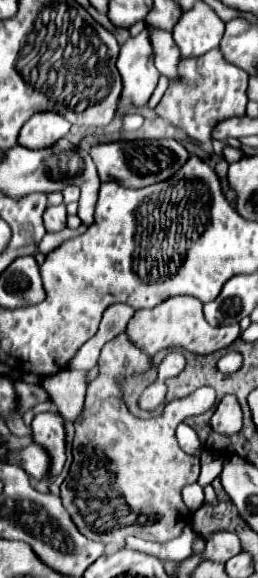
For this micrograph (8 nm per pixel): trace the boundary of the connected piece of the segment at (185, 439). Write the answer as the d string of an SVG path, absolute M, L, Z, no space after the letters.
M182 423L176 429L176 437L178 437L178 443L180 443L180 447L182 447L184 453L198 455L198 443L200 443L200 439L198 439L198 433L190 425Z

